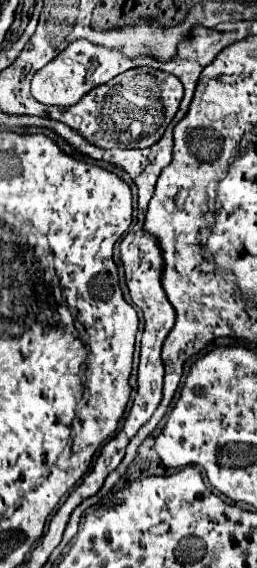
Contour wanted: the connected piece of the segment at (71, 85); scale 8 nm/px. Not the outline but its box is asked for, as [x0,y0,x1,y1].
[32,40,122,108]

